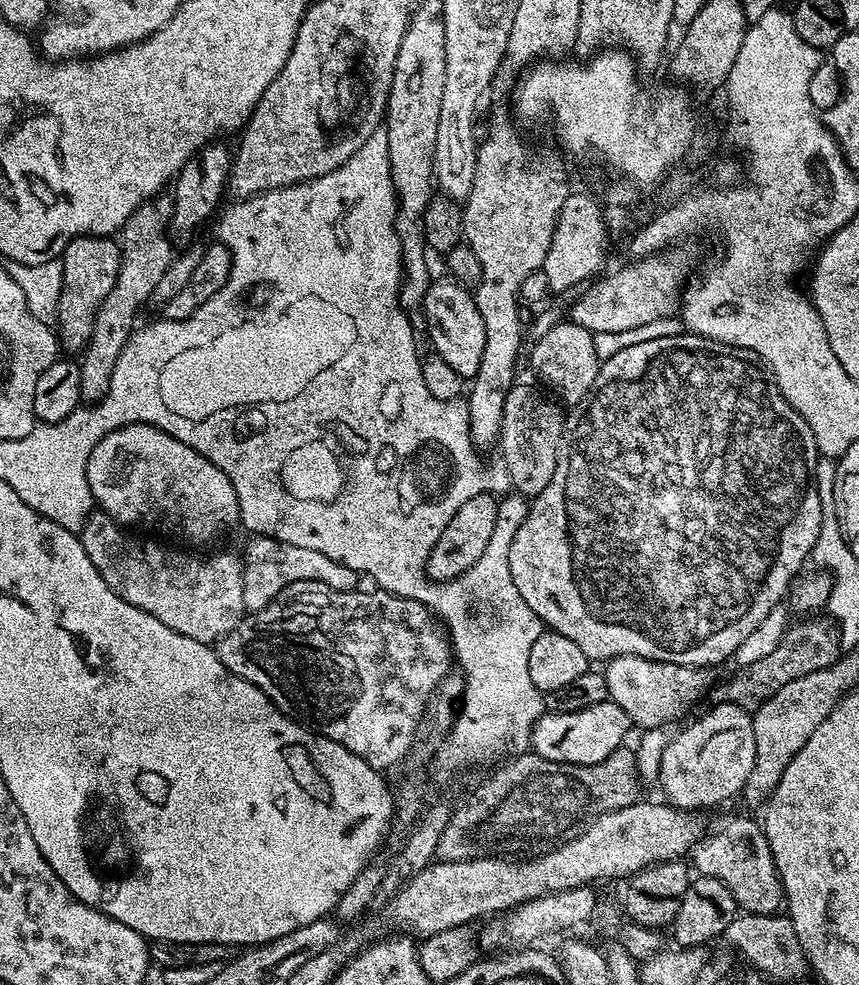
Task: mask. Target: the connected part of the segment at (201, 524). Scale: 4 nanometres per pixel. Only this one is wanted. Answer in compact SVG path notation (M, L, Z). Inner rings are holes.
M127 424L125 428L114 430L110 434L103 436L98 443L92 448L92 453L88 459L88 485L92 491L92 498L95 507L108 515L111 520L116 521L121 526L132 526L128 524L165 524L172 532L177 532L184 540L193 540L194 543L200 544L203 540L212 540L227 524L240 524L240 507L238 506L238 494L234 494L234 486L214 462L210 462L198 450L186 446L186 442L178 442L170 433L155 428L149 424Z

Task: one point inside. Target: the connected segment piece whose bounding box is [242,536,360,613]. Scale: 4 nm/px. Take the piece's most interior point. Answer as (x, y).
(269, 566)

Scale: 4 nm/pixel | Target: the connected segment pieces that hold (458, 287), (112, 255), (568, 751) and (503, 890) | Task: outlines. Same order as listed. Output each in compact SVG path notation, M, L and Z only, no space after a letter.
M455 278L448 280L433 279L426 290L426 298L422 305L422 317L428 323L428 336L432 339L435 355L446 358L450 367L459 376L472 378L480 361L482 350L486 345L486 328L483 325L482 314L475 305L473 293Z
M76 236L64 251L62 257L64 285L58 298L54 324L58 329L59 343L63 347L65 344L72 352L79 353L88 346L98 306L102 306L102 298L106 298L110 290L114 290L114 282L118 278L120 249L115 239L106 236Z
M610 699L598 702L598 706L586 706L586 710L574 710L570 714L545 711L530 729L530 748L536 755L550 758L554 762L593 764L602 762L602 758L610 758L610 754L614 754L614 750L618 750L627 741L624 739L633 728L626 710Z
M637 802L617 812L602 814L579 834L557 843L553 847L557 848L545 856L437 859L401 887L404 889L385 906L384 920L397 933L427 938L442 930L471 925L472 920L491 912L505 914L527 900L542 898L545 893L592 886L595 880L612 880L615 876L631 878L651 864L687 857L702 835L700 820L696 817L699 815L677 810L664 802L644 803Z

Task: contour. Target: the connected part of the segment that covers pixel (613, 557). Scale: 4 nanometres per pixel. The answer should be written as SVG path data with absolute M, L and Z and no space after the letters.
M691 334L654 338L650 342L638 342L638 346L626 346L626 350L618 350L614 358L603 361L599 365L592 388L580 401L571 405L564 421L564 432L560 436L560 449L557 450L554 476L540 494L531 497L529 504L532 505L529 506L524 521L517 526L516 533L513 534L512 541L508 544L506 571L514 578L514 586L518 586L522 598L526 598L526 606L530 606L530 610L534 610L534 614L538 614L540 621L551 631L566 634L566 638L570 638L570 642L577 644L582 654L588 656L589 661L607 662L616 656L641 656L647 660L661 660L664 664L689 664L691 668L708 668L722 661L726 656L735 657L738 646L742 646L747 636L754 634L754 630L758 630L758 622L762 622L762 618L766 618L766 614L770 614L770 610L774 610L787 597L790 585L805 567L803 564L809 563L812 547L818 538L818 530L821 526L821 506L818 502L818 490L814 479L817 459L816 443L814 434L810 434L810 426L806 426L806 422L792 409L790 402L786 402L786 398L778 390L776 381L772 379L764 365L760 363L760 359L750 349L726 346L717 340Z

